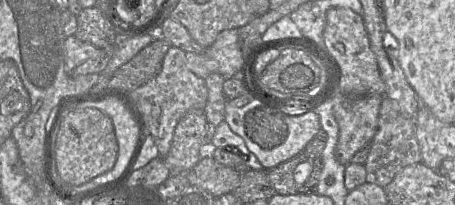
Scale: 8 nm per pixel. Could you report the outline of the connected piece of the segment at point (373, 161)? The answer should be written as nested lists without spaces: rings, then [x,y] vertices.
[[[383,97],[379,111],[378,129],[370,143],[370,152],[364,164],[366,182],[385,187],[403,168],[419,162],[422,162],[422,157],[416,138],[415,119],[409,117],[396,100]]]

